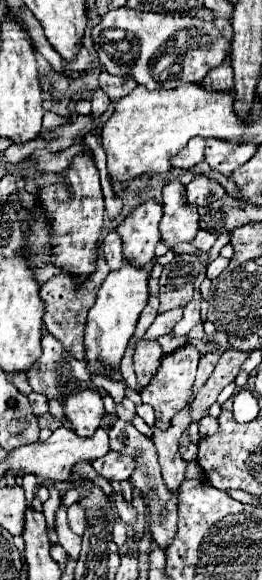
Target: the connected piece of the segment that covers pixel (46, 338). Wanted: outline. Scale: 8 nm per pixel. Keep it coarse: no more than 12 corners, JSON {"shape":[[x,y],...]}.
{"shape":[[42,333],[39,362],[27,372],[33,392],[63,402],[79,388],[62,344]]}

